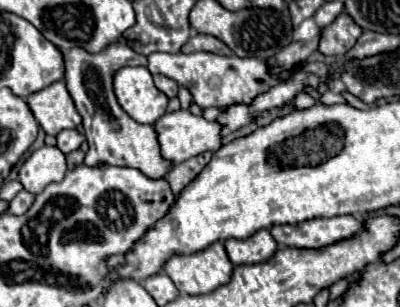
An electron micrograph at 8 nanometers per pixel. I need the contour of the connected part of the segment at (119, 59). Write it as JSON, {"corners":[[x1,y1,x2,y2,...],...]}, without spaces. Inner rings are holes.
{"corners":[[122,40,108,44,102,52,92,54,80,46,62,52,64,56,64,82,76,104,76,110,82,116,82,124,86,130,86,142,90,150,86,152,84,164,98,166,102,162,112,166,136,166,144,170,144,174,152,174,152,178,162,178,172,168,170,162,160,158,160,146,156,146,156,132,150,124,140,124,132,120,116,100,112,100,112,76,116,70,124,66,146,66,148,60,136,54,130,46,124,46]]}

